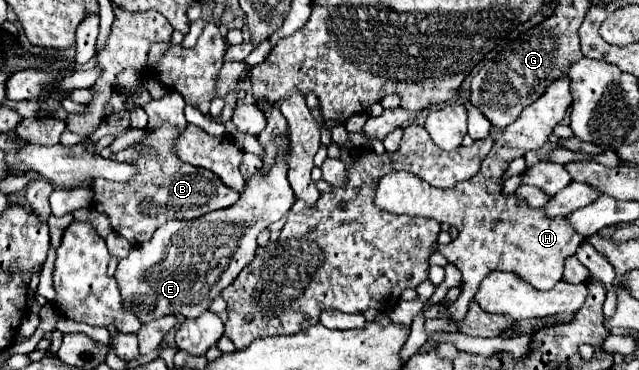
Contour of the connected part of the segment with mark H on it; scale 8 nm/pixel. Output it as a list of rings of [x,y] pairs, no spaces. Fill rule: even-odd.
[[[554,80],[546,88],[542,98],[526,106],[510,126],[490,128],[494,146],[484,158],[482,168],[476,176],[458,182],[454,188],[434,188],[416,174],[404,170],[390,172],[380,178],[374,200],[380,210],[392,214],[432,218],[440,224],[444,222],[458,230],[458,238],[451,243],[435,244],[435,251],[443,254],[462,272],[462,294],[454,304],[448,306],[448,316],[452,320],[458,322],[466,316],[468,302],[474,298],[480,280],[492,270],[512,272],[538,290],[550,290],[558,280],[562,280],[562,264],[566,256],[576,252],[578,244],[582,242],[582,236],[578,236],[578,232],[574,232],[574,228],[570,228],[564,218],[546,218],[540,208],[526,208],[526,204],[522,204],[522,200],[518,200],[514,194],[504,196],[502,186],[498,186],[498,180],[514,158],[524,156],[528,150],[538,150],[548,140],[552,128],[560,124],[570,104],[570,80]]]

